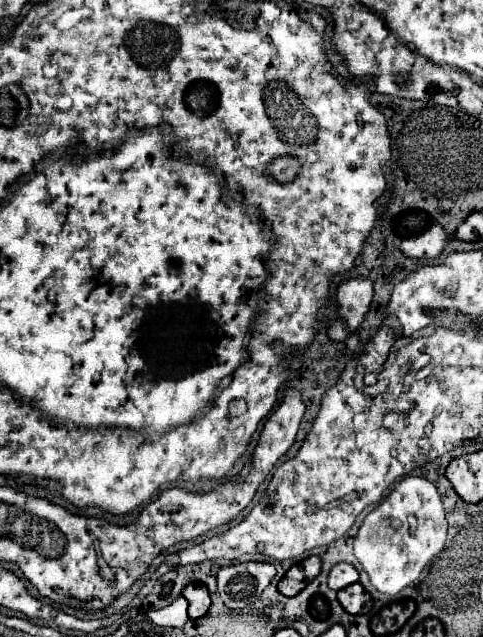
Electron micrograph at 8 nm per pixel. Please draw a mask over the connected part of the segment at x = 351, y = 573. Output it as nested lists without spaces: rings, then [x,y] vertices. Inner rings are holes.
[[[337,563],[329,573],[329,587],[333,591],[339,591],[339,589],[345,589],[347,585],[353,585],[357,579],[359,579],[359,573],[353,565]]]

